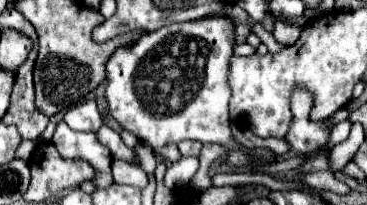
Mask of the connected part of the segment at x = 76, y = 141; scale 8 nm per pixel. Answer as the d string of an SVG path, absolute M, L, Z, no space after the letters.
M62 121L52 137L52 143L58 149L60 157L88 161L96 171L92 179L96 187L106 189L106 185L112 183L112 173L110 173L112 155L110 155L110 149L98 141L96 133L74 131Z

